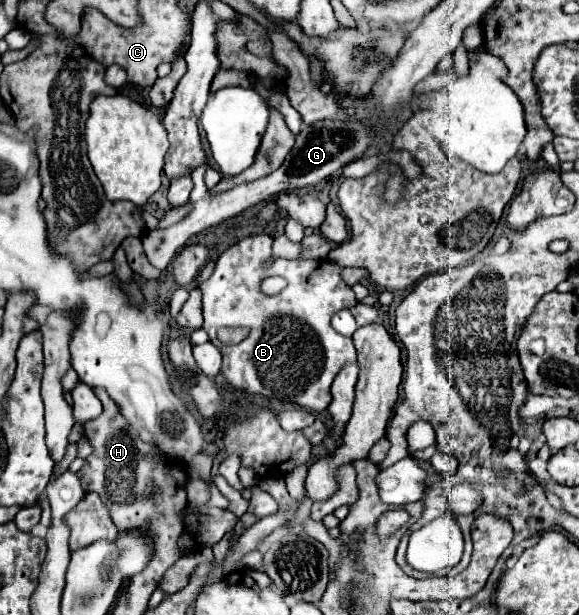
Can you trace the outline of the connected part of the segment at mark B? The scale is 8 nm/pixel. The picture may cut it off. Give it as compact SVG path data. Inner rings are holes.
M253 234L237 244L229 246L219 258L215 272L207 282L203 282L199 288L203 292L203 316L205 324L203 330L209 334L209 340L221 350L223 354L223 368L221 374L225 376L225 382L235 388L249 394L261 394L267 398L277 398L283 402L297 404L309 412L323 412L331 404L331 382L339 374L339 370L351 362L357 360L357 352L353 346L353 340L347 336L341 336L331 326L331 316L343 308L353 308L357 304L353 290L341 280L341 268L339 264L333 264L329 260L287 260L287 258L273 258L273 266L265 270L261 264L271 258L271 242L273 238L269 234ZM267 276L283 276L287 278L287 288L281 290L275 296L267 296L259 290L261 282ZM227 326L245 326L251 328L249 336L235 344L227 346L221 344L217 338L217 328Z

